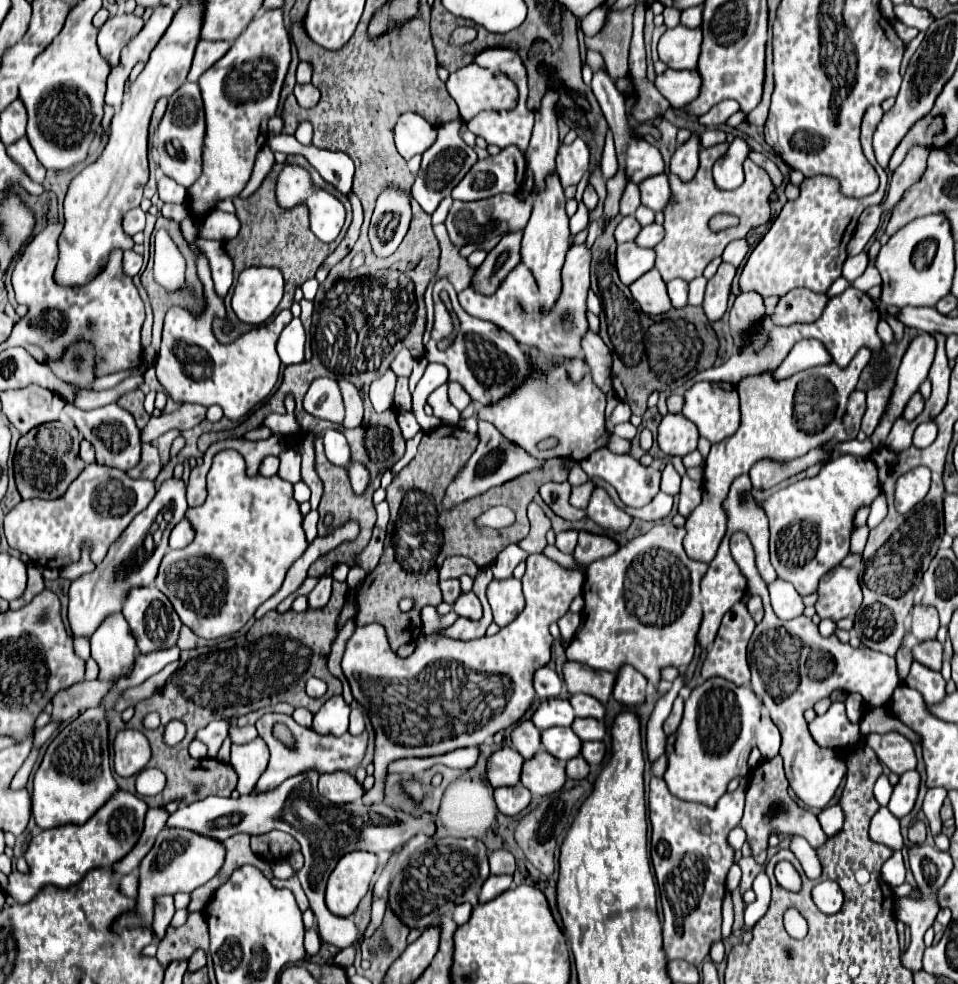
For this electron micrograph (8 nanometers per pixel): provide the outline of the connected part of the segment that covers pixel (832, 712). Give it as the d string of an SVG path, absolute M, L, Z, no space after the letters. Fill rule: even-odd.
M841 701L833 703L825 715L815 717L815 721L809 723L809 731L821 747L855 749L861 741L859 725L853 725L847 719L845 703Z

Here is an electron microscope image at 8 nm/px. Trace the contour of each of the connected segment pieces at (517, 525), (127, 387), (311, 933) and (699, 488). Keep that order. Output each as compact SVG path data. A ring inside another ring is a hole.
M441 425L433 431L427 431L423 433L415 459L405 469L401 469L401 473L395 475L387 487L387 503L391 507L389 539L385 539L385 553L379 565L365 577L363 585L357 591L359 611L355 617L357 625L361 627L369 623L381 623L387 629L389 645L393 651L405 643L415 643L421 635L421 609L425 605L441 603L439 567L447 557L465 555L473 559L481 569L491 565L509 543L517 543L529 533L525 509L537 495L539 487L547 481L567 481L567 473L561 467L561 461L551 459L547 461L545 469L539 469L537 473L527 473L525 477L507 481L505 485L485 493L483 499L469 499L445 511L445 489L449 487L457 469L471 457L475 447L477 435L467 433L467 439L459 439L453 425ZM495 505L511 507L517 515L517 521L505 529L477 529L473 525L473 519ZM405 597L413 599L415 603L409 611L399 609L399 601Z
M137 375L137 377L129 377L125 379L123 383L119 383L117 387L109 389L109 391L89 391L89 389L77 389L75 391L75 401L73 405L83 409L83 411L89 411L89 409L97 409L97 407L103 407L107 403L115 403L125 391L131 391L131 389L137 389L141 385L143 377Z
M311 929L305 932L304 947L307 955L315 956L319 953L321 948L320 937L316 930Z
M685 475L681 483L681 495L679 495L679 507L677 507L683 517L687 517L701 503L701 493L703 493L703 483L691 481Z

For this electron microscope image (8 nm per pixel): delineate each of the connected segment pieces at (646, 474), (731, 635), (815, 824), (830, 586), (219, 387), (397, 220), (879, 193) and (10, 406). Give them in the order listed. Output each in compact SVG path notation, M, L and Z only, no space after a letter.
M597 449L593 455L589 455L585 461L581 461L581 467L589 475L589 479L603 477L607 483L611 483L615 487L615 491L619 493L621 501L625 505L629 505L629 507L643 507L649 501L653 501L653 497L659 493L661 471L655 469L655 467L641 465L631 455L617 455L617 453L609 451L609 449Z
M737 603L733 605L733 609L729 609L723 617L723 623L719 627L719 633L713 641L713 645L707 649L707 657L701 669L703 679L709 677L723 677L733 681L735 685L749 685L749 665L747 665L747 643L751 639L755 631L755 621L751 617L751 613L747 611L745 603Z
M773 757L767 761L761 761L753 771L751 771L751 783L747 791L747 801L745 801L745 813L741 819L741 827L747 833L747 843L751 845L753 859L763 865L765 863L765 851L767 851L767 839L771 833L783 833L783 835L801 835L805 837L813 849L823 847L829 837L823 833L819 819L815 813L801 809L789 795L789 783L783 773L783 761L781 757Z
M843 565L831 569L819 581L817 593L819 593L819 599L815 603L815 609L821 619L839 621L849 615L853 617L863 603L859 573Z
M197 257L197 273L204 287L205 307L201 313L193 313L183 307L171 307L167 311L163 343L155 361L157 379L173 401L199 403L205 407L219 405L227 419L239 421L275 389L281 371L275 343L293 316L290 310L283 310L265 325L253 327L245 337L235 339L229 345L221 345L213 335L212 322L215 317L224 320L227 312L224 299L215 293L211 269L205 257Z
M387 189L377 199L369 227L369 241L375 257L385 259L397 251L409 227L409 199L405 193Z
M871 105L865 111L863 123L861 123L861 145L867 159L879 173L879 179L881 179L879 189L869 197L855 199L855 197L843 195L838 180L834 178L824 175L805 178L805 181L801 183L799 199L787 201L787 205L783 207L779 217L773 221L771 229L765 233L761 243L751 251L743 267L743 273L739 277L741 291L757 291L763 297L771 297L771 295L783 297L795 287L807 287L815 293L827 293L833 281L841 277L841 267L845 261L843 235L849 223L853 221L853 227L855 227L863 209L869 205L879 205L887 191L887 175L877 165L875 155L873 155L873 145L871 145L875 127L879 125L881 117L883 117L881 105Z
M29 385L17 391L3 391L1 403L3 413L21 431L21 435L43 423L57 421L65 407L61 395L51 393L39 385Z

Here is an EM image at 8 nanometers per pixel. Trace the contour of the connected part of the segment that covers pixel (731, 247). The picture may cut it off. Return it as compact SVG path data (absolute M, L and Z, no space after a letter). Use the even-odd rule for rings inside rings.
M743 237L743 239L735 239L735 241L731 241L727 247L725 247L725 251L723 251L723 261L727 261L727 263L733 263L735 267L739 267L741 263L743 263L743 259L745 259L745 255L749 253L749 243L747 243L747 239Z

